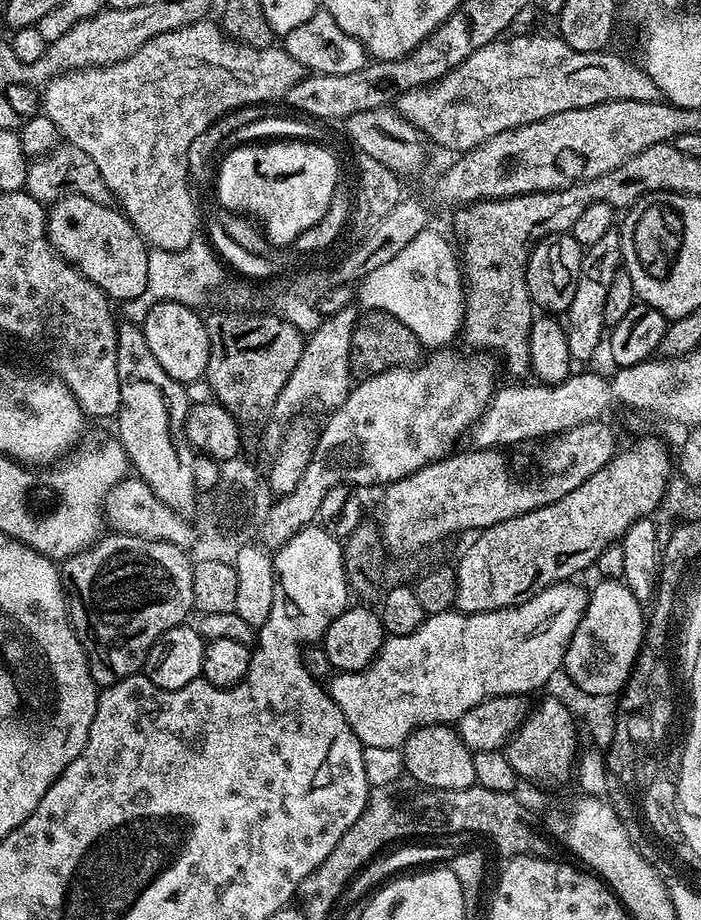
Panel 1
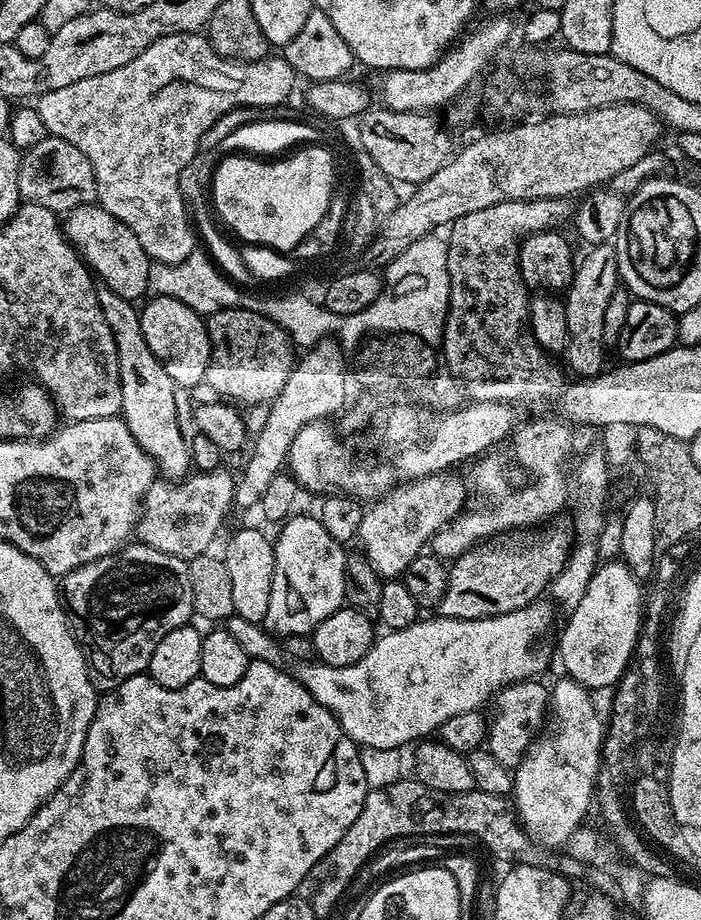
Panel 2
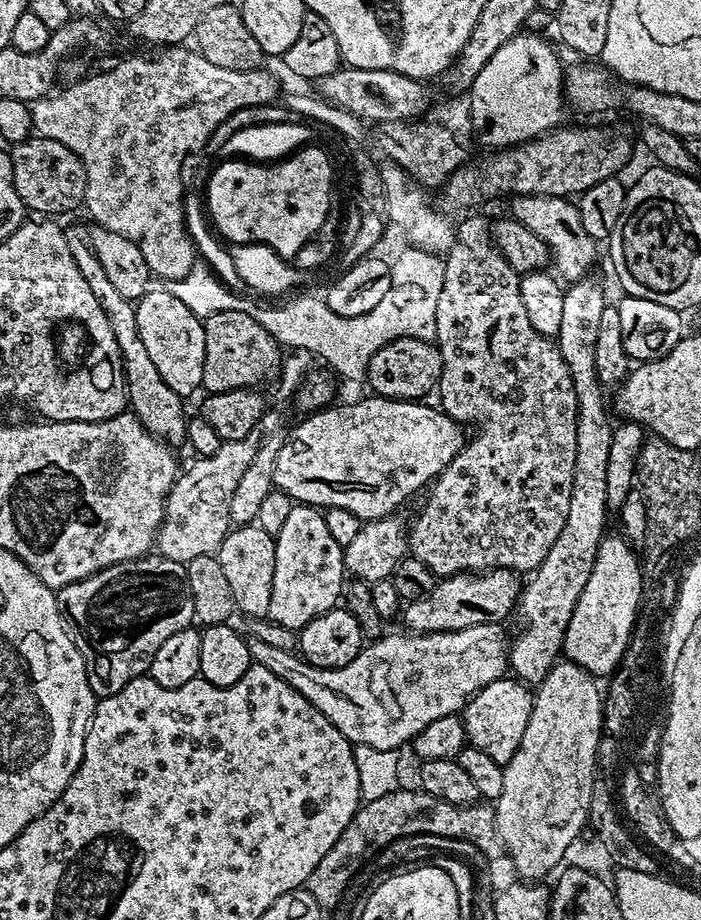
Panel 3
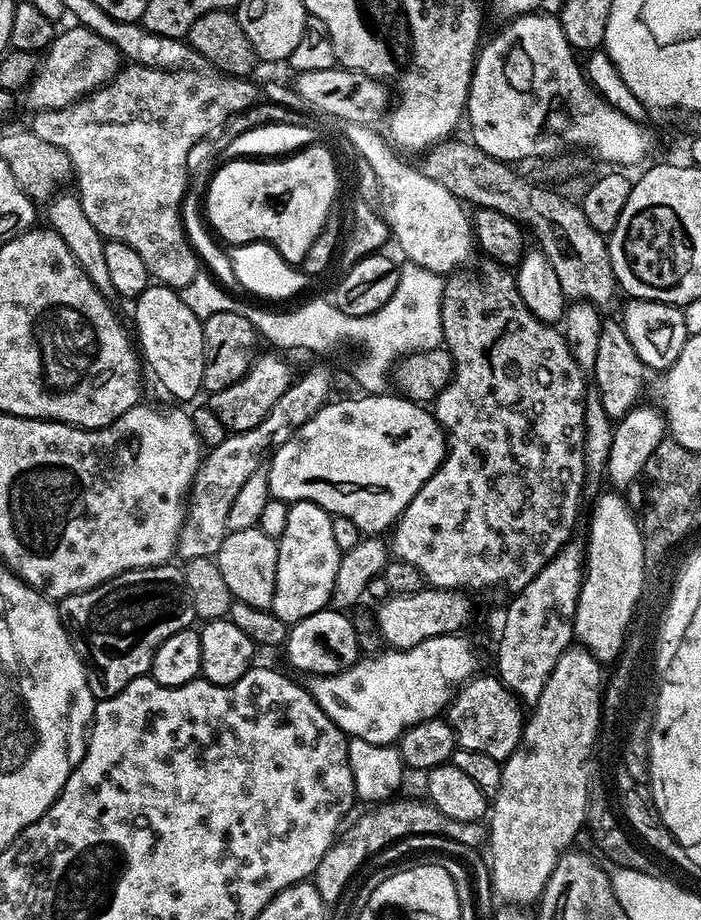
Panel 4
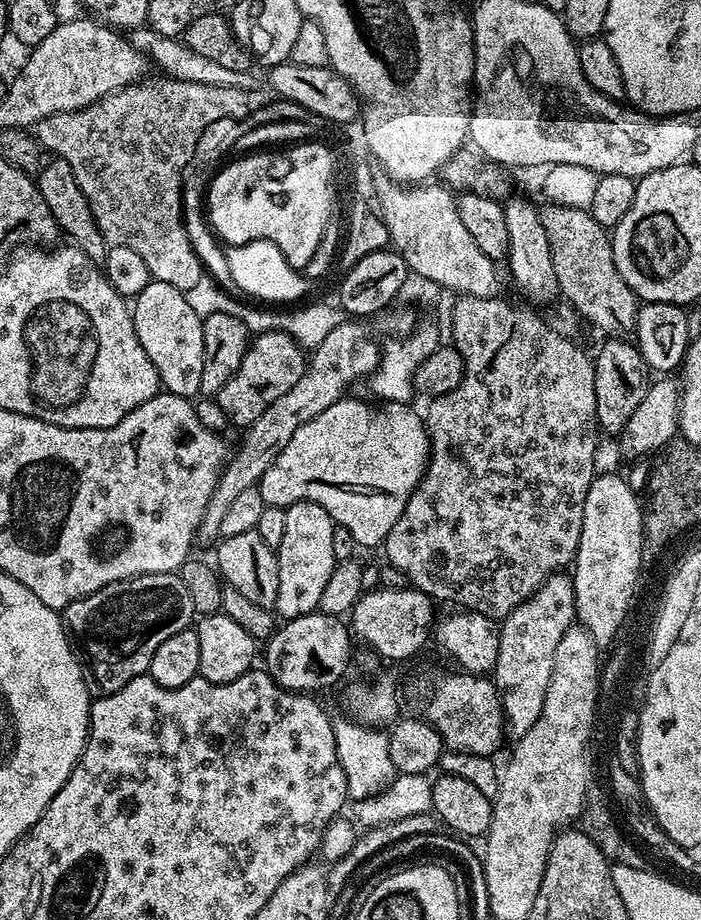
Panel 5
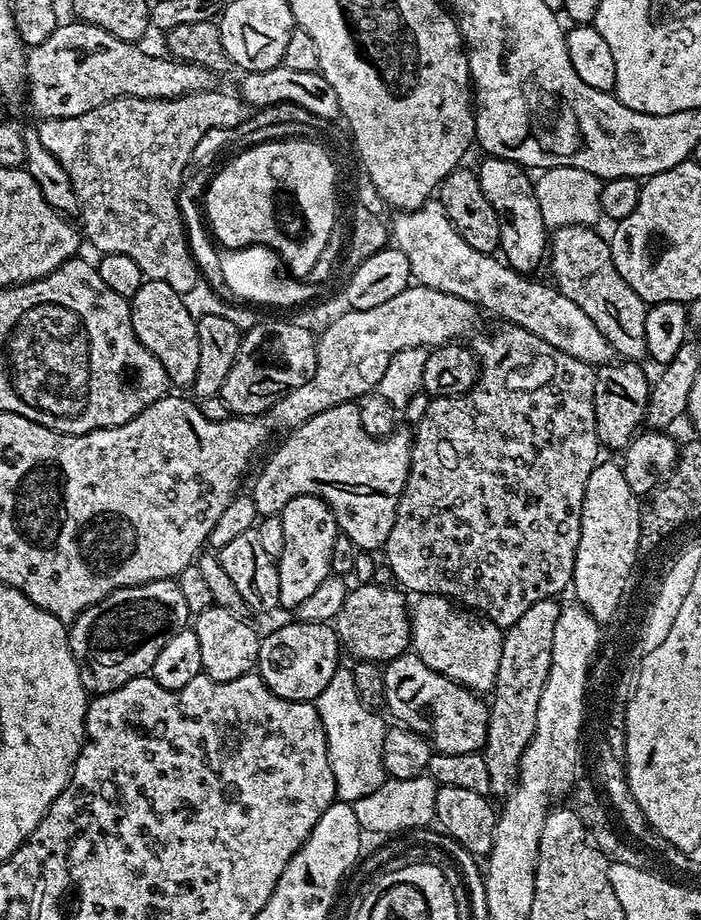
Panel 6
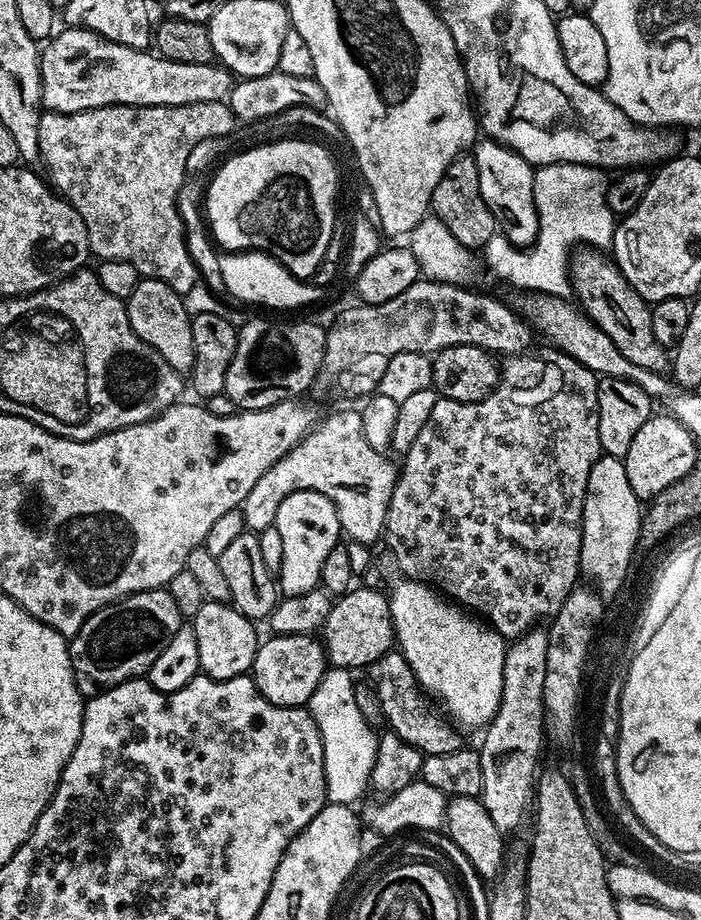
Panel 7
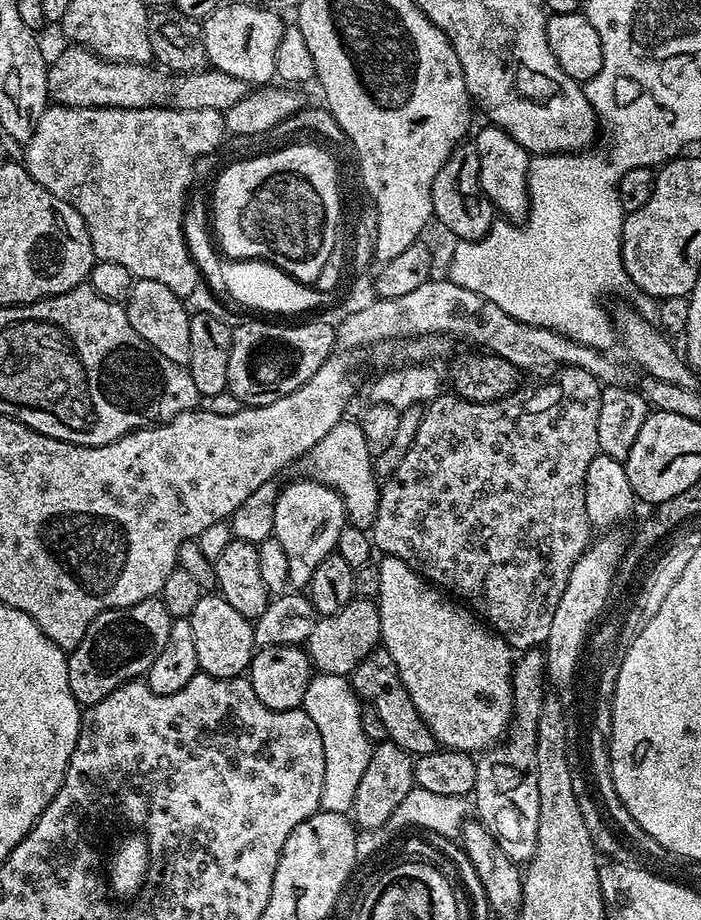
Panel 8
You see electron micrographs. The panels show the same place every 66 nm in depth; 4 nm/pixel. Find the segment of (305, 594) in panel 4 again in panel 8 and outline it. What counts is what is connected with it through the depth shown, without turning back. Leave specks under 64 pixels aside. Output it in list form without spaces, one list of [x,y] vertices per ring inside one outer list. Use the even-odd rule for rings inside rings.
[[[299,478],[279,489],[272,515],[272,535],[282,542],[290,562],[289,585],[296,590],[307,589],[314,578],[314,566],[336,550],[338,534],[346,526],[342,498],[330,486],[311,478]]]

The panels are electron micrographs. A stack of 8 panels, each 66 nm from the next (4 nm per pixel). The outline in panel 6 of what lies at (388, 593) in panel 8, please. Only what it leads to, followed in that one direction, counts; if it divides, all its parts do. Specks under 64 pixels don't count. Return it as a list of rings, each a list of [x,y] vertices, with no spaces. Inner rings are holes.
[[[420,596],[417,604],[410,608],[411,615],[411,651],[430,670],[450,678],[463,688],[468,688],[477,694],[488,694],[495,689],[498,678],[498,662],[502,658],[502,642],[504,632],[502,629],[486,617],[479,615],[463,606],[457,606],[447,596]]]

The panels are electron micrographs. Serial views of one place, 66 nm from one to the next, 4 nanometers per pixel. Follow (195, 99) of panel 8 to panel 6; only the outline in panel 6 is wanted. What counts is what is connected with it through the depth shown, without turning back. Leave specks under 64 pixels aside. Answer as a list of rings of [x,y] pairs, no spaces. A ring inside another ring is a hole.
[[[57,23],[54,34],[38,46],[28,48],[26,99],[40,120],[74,118],[114,98],[178,98],[186,94],[211,92],[217,87],[217,73],[206,66],[185,64],[167,55],[143,52],[139,43],[114,38],[93,24]]]

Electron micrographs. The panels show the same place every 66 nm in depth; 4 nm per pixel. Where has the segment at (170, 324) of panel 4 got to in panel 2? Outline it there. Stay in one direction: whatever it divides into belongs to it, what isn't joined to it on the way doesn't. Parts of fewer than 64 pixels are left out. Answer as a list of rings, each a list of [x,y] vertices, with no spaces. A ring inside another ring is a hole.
[[[153,295],[148,305],[140,308],[142,334],[146,334],[146,346],[154,350],[154,358],[162,362],[166,374],[174,378],[180,387],[192,390],[195,384],[205,383],[204,375],[210,362],[210,338],[205,317],[177,298]]]

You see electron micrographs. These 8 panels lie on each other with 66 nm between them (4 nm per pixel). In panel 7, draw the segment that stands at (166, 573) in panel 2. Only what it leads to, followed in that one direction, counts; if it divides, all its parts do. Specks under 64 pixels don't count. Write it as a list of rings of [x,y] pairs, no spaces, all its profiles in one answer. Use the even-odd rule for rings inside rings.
[[[167,587],[123,596],[121,600],[115,600],[90,614],[90,618],[82,622],[82,630],[71,637],[68,646],[72,673],[81,696],[96,696],[113,684],[143,677],[150,666],[154,666],[154,658],[166,650],[170,638],[178,634],[181,626],[178,602],[174,602]]]

